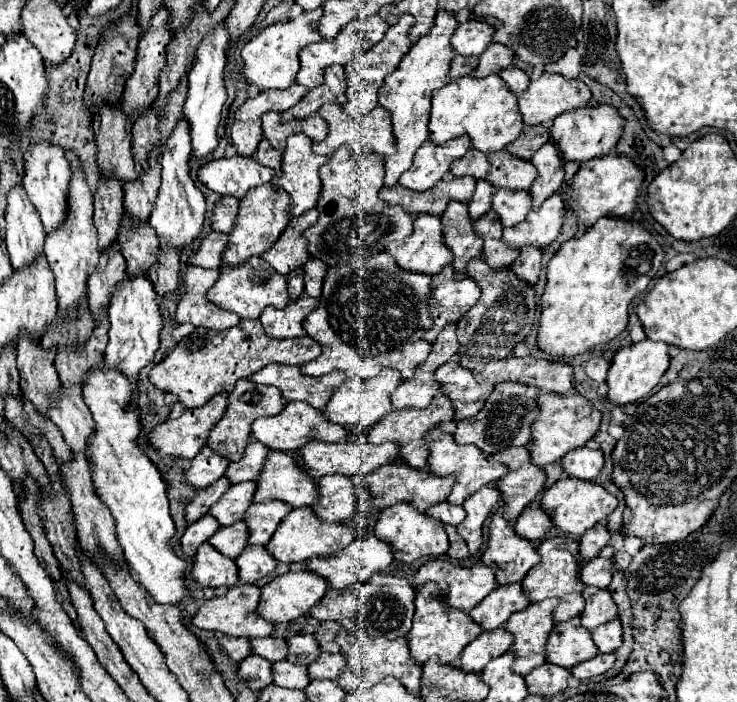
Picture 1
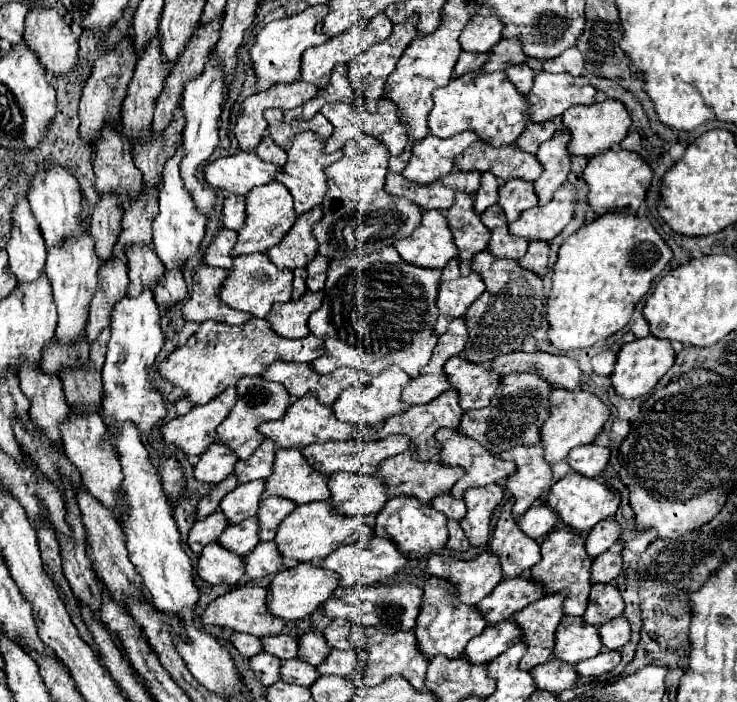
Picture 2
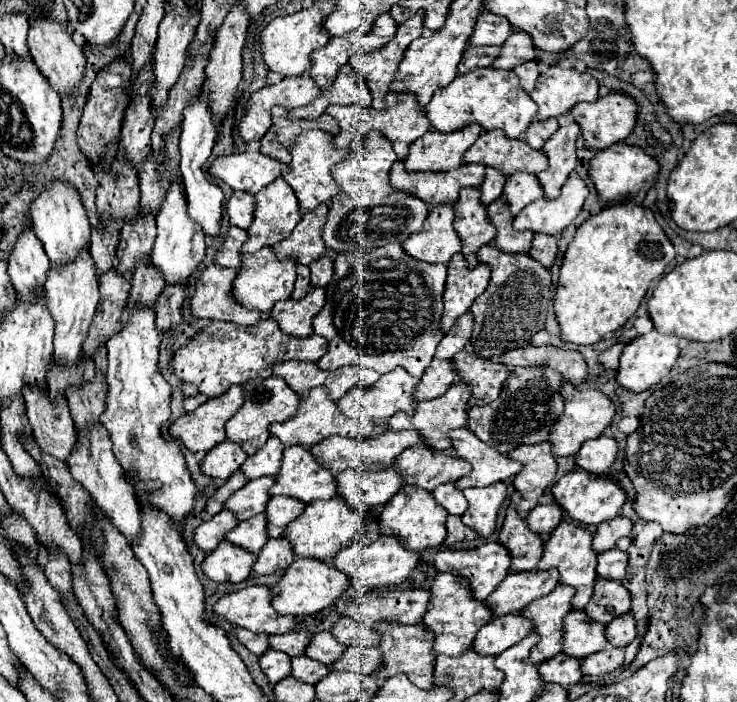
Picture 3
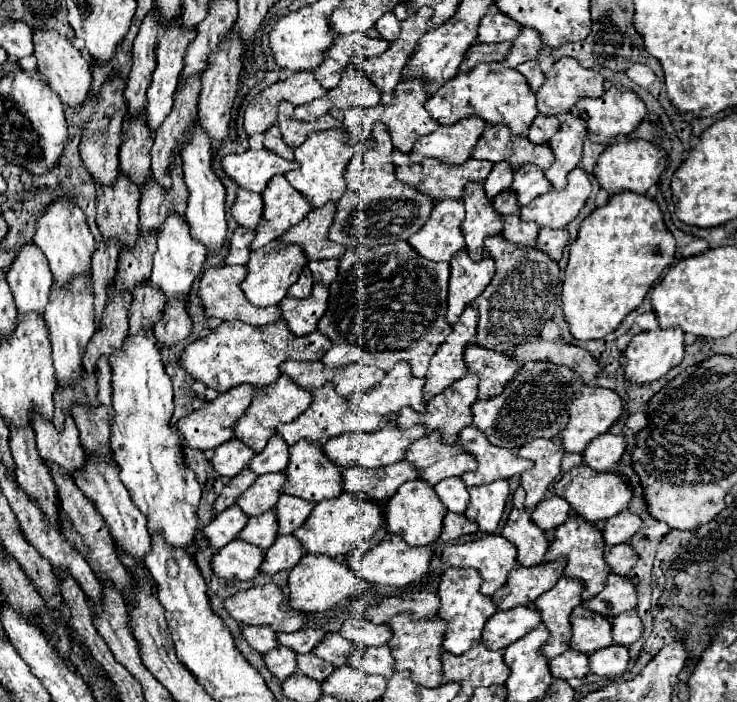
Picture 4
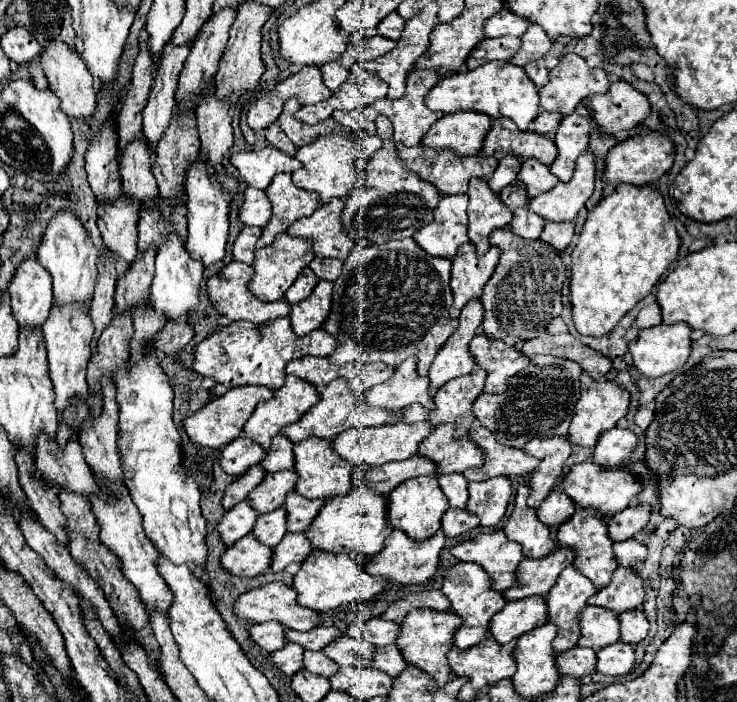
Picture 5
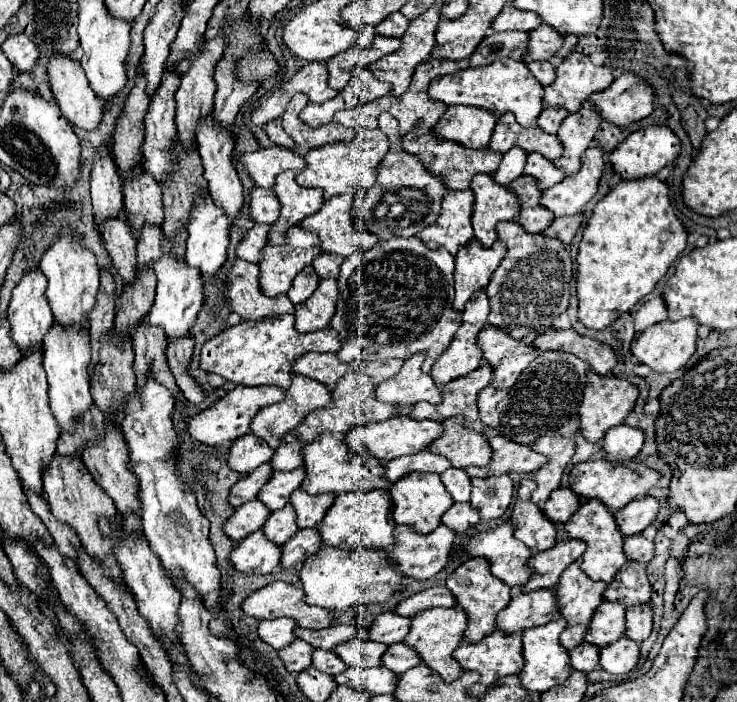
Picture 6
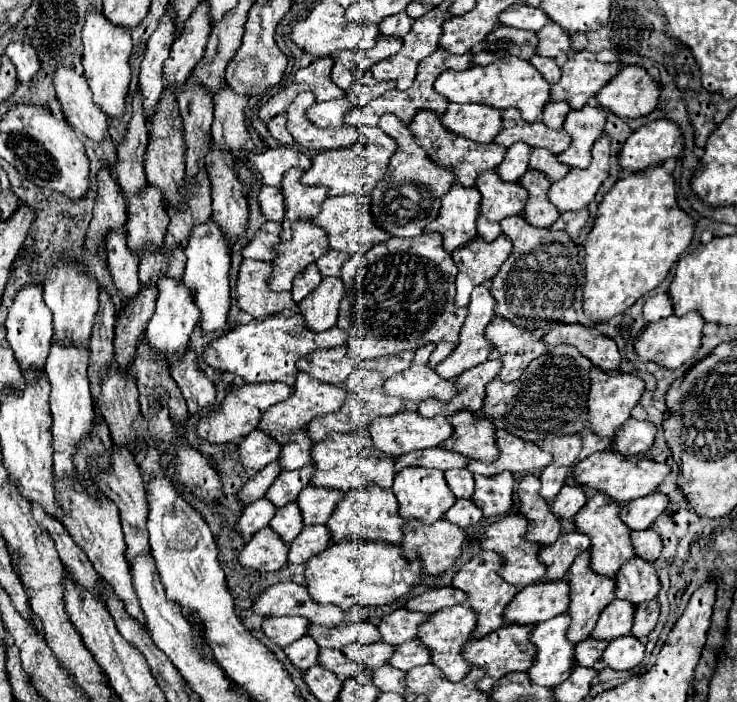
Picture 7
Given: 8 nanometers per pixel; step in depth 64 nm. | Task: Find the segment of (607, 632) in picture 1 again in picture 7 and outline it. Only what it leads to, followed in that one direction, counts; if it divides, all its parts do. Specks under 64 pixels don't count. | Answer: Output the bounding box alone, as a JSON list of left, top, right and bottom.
[630,600,660,640]

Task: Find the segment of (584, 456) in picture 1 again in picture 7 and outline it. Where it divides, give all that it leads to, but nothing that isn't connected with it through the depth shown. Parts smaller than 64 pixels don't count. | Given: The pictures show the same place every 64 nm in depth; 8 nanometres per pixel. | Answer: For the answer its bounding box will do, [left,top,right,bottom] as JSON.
[614,418,656,454]

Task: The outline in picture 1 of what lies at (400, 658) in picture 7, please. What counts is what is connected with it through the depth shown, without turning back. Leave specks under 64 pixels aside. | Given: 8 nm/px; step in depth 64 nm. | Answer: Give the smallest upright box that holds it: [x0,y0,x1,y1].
[308,652,344,678]

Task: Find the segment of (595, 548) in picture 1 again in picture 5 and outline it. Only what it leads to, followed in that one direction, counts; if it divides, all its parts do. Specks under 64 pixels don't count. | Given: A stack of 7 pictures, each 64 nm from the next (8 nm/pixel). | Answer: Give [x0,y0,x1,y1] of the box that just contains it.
[608,504,652,542]

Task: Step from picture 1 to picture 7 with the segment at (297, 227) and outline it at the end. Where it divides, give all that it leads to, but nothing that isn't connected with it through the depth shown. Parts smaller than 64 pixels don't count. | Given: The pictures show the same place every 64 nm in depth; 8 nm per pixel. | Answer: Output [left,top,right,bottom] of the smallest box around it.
[314,194,390,256]

